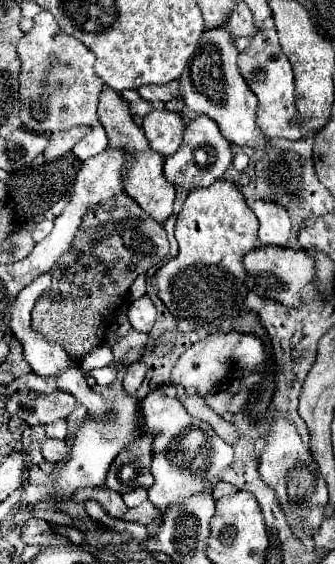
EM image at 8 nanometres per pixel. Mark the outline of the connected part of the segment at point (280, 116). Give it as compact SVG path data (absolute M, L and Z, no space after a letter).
M265 29L259 31L249 47L239 53L239 71L245 77L249 89L257 95L259 99L259 111L257 111L257 125L259 129L269 137L283 137L283 139L301 139L305 137L305 127L301 125L297 117L297 107L295 107L295 93L293 93L293 71L291 63L285 57L285 53L279 47L277 41L277 31L275 29Z

